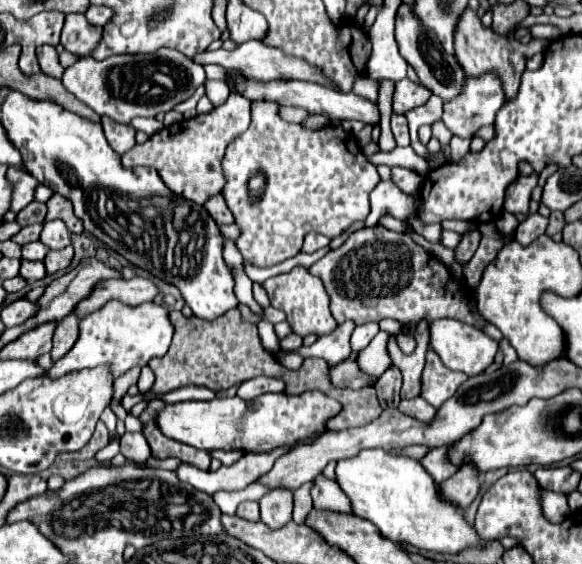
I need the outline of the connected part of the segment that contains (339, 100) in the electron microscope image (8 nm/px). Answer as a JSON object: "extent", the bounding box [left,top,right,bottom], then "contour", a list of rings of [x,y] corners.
{"extent":[228,74,380,126],"contour":[[[228,74],[236,82],[236,90],[248,98],[248,100],[274,100],[278,104],[286,106],[298,106],[308,110],[310,114],[324,114],[330,120],[362,120],[368,126],[380,124],[380,112],[378,106],[362,96],[356,96],[354,92],[338,92],[330,90],[326,86],[320,86],[316,82],[302,82],[302,80],[272,80],[272,82],[248,82],[246,78],[240,78],[240,74]]]}

